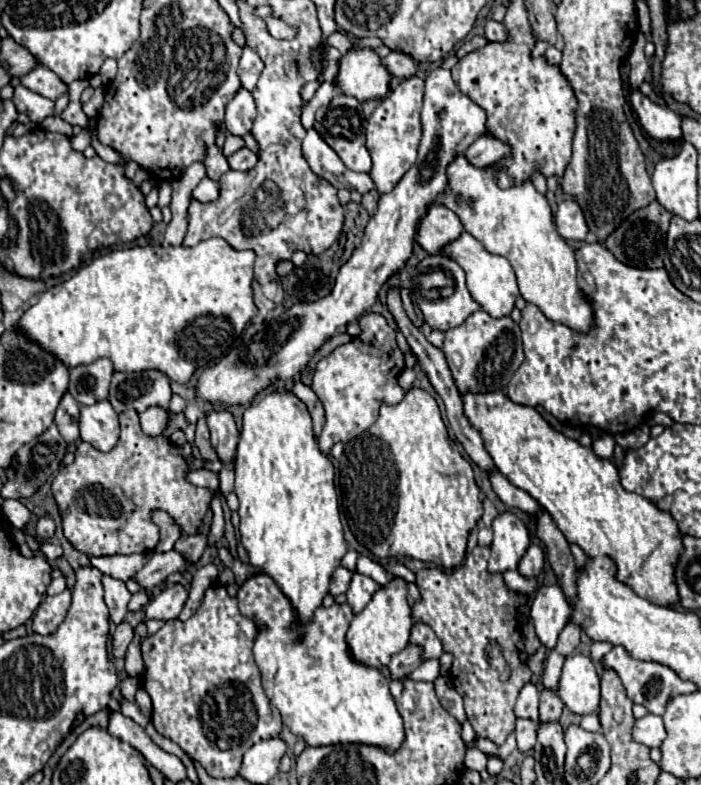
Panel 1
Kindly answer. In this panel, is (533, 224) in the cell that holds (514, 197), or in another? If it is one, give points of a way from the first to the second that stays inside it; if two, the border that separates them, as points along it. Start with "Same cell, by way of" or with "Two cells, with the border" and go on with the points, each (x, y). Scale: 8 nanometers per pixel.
Same cell, by way of (523, 215)

